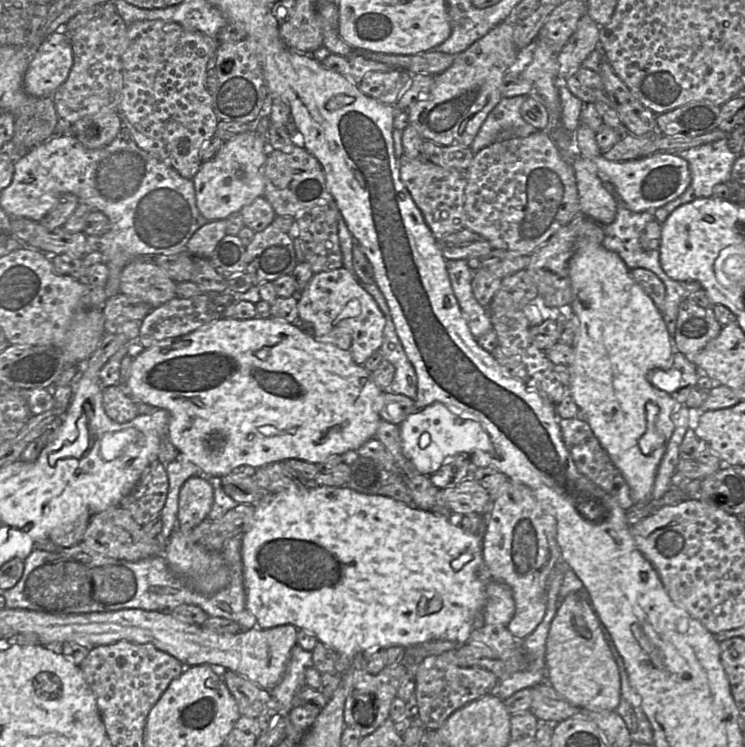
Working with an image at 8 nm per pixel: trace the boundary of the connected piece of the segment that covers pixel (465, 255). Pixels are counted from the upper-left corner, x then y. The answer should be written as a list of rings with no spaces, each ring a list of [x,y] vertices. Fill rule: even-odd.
[[[467,228],[438,239],[437,245],[446,260],[484,258],[493,250],[484,237]]]

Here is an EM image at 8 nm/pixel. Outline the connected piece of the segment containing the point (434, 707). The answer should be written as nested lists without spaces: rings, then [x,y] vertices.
[[[452,649],[437,656],[426,657],[417,666],[414,695],[418,720],[427,730],[438,730],[452,713],[484,695],[492,694],[497,686],[498,679],[491,671],[479,667],[460,667],[456,651]]]

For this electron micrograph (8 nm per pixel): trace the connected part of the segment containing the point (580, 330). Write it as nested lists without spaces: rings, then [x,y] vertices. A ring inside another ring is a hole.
[[[580,239],[576,244],[572,257],[569,260],[569,277],[572,288],[570,306],[575,318],[577,319],[577,337],[574,345],[572,346],[574,349],[574,358],[568,365],[570,370],[570,384],[567,389],[567,393],[572,396],[579,409],[582,409],[585,412],[587,423],[591,427],[602,447],[610,456],[614,465],[626,480],[634,502],[646,503],[652,500],[650,499],[650,496],[654,487],[657,471],[667,450],[669,440],[673,434],[674,413],[679,405],[670,394],[663,392],[650,382],[649,374],[656,369],[665,371],[671,369],[673,366],[673,356],[676,350],[671,347],[670,335],[662,313],[657,308],[653,300],[643,290],[642,286],[633,279],[630,274],[630,269],[617,253],[609,251],[602,244],[594,243],[589,239]]]

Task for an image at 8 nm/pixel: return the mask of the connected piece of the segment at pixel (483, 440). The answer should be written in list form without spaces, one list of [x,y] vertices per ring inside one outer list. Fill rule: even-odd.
[[[434,402],[411,413],[399,424],[399,429],[403,455],[418,472],[428,477],[442,466],[447,456],[471,454],[476,450],[490,452],[493,449],[488,433],[479,422],[457,415],[441,402]],[[423,433],[430,435],[430,443],[425,448],[419,446]]]

